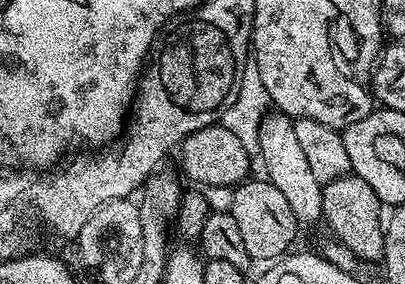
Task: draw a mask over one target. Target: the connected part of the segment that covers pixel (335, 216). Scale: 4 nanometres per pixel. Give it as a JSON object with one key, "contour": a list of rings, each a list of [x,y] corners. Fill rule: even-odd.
{"contour":[[[351,173],[325,184],[322,196],[324,197],[322,214],[325,222],[330,222],[330,227],[334,230],[333,238],[343,243],[354,254],[355,260],[367,259],[370,263],[379,262],[384,253],[386,233],[384,215],[382,219],[384,204],[376,197],[376,189],[372,189],[372,185],[364,181],[364,177]]]}

